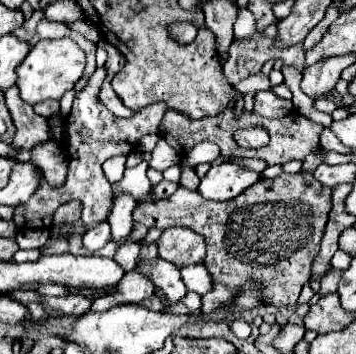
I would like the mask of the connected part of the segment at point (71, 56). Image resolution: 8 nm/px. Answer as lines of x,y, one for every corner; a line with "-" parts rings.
71,38
39,40
35,46
31,46
25,60
17,66
17,86
21,98
29,104
37,104
49,98
59,100
67,90
75,86
75,82
83,74
83,68
85,68
85,54

